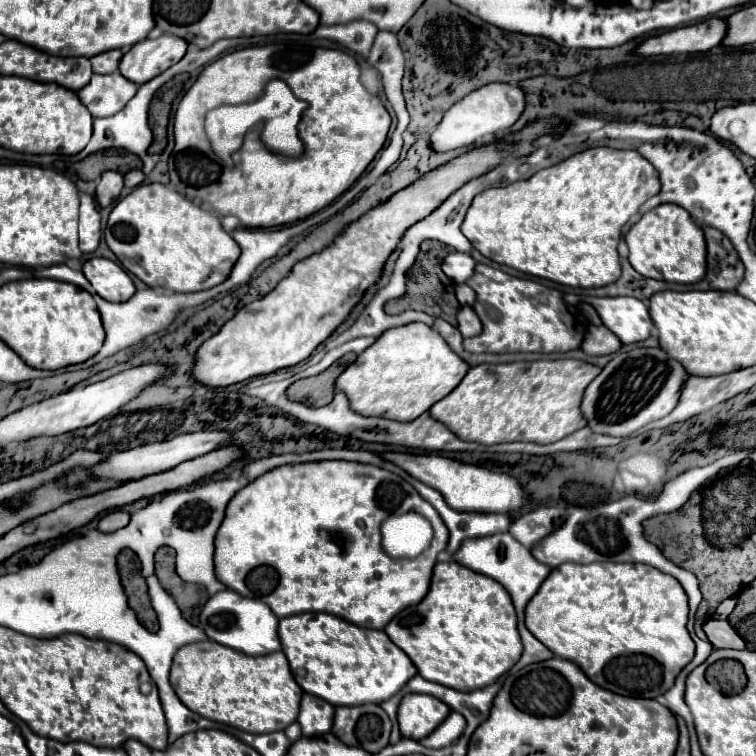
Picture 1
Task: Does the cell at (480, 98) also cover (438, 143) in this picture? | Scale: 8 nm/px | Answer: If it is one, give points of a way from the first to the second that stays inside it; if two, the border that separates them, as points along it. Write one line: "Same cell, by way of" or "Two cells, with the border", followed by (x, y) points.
Same cell, by way of (457, 119)

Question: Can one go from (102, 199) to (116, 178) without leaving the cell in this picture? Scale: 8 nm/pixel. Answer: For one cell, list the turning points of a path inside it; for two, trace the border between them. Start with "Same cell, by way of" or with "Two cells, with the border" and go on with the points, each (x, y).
Same cell, by way of (108, 189)

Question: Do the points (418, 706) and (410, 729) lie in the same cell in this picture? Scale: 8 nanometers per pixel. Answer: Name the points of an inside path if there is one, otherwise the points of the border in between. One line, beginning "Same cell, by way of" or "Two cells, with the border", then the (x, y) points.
Same cell, by way of (412, 717)

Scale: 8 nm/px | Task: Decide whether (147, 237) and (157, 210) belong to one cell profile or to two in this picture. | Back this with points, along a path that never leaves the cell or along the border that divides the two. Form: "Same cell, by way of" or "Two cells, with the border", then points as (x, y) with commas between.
Same cell, by way of (145, 232)

